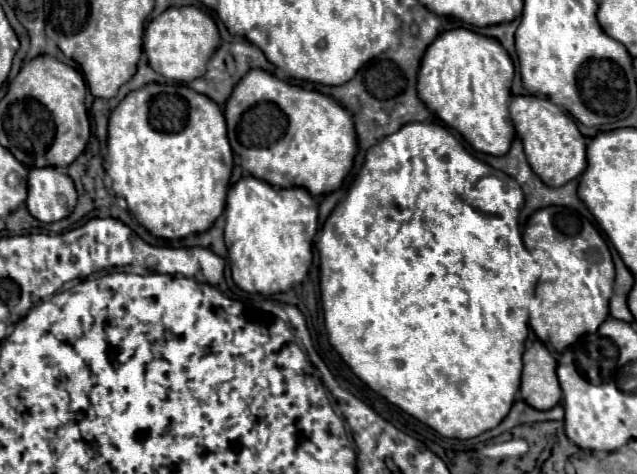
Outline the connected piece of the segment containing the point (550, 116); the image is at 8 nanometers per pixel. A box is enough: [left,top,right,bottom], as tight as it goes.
[509,95,588,187]

